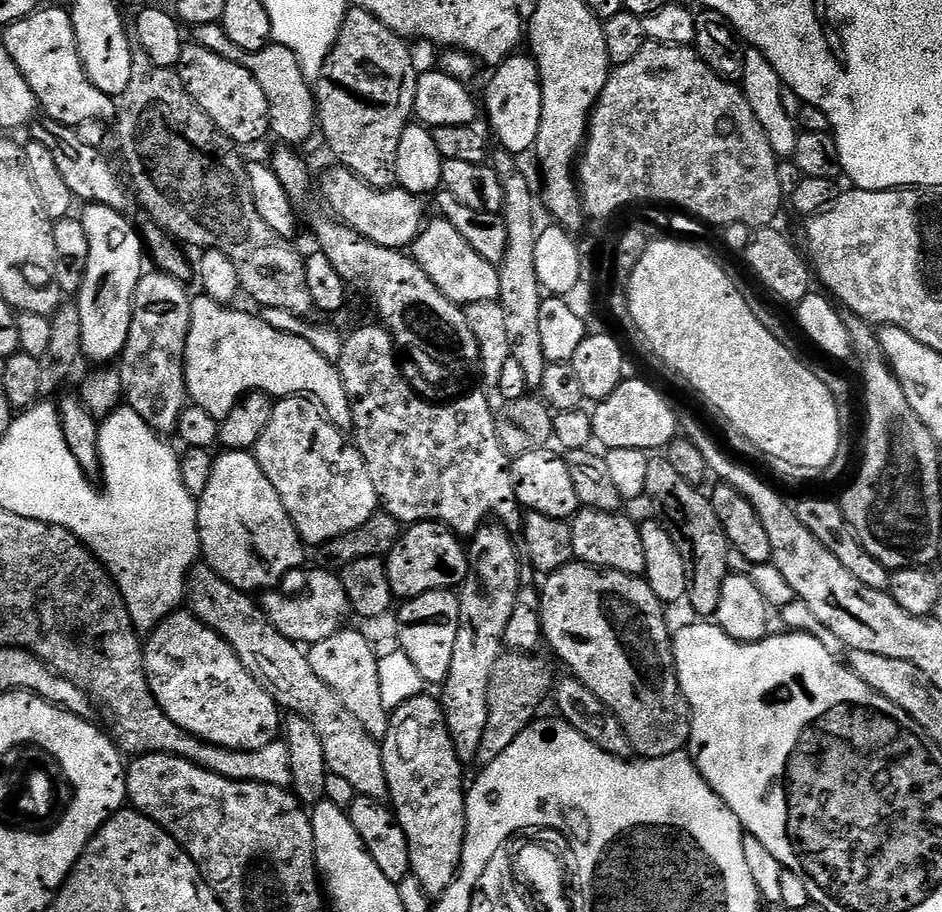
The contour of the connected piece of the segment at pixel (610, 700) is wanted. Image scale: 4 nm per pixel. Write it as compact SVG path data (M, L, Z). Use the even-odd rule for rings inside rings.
M579 562L549 572L543 580L544 588L542 584L538 592L543 643L549 644L557 658L572 671L569 673L594 690L601 702L616 715L631 751L646 760L685 751L692 733L692 711L678 682L676 659L672 653L674 636L670 628L668 632L665 605L661 604L654 590L650 590L648 581L618 570Z

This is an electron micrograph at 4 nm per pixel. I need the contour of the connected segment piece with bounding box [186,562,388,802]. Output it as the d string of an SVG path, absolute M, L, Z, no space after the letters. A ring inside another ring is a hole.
M203 562L188 574L186 581L186 608L203 624L210 626L238 654L242 666L259 684L264 685L281 705L288 704L289 713L306 718L314 726L318 738L322 738L322 754L331 775L343 778L354 786L357 797L384 802L388 800L388 783L384 765L384 749L381 741L366 734L366 730L342 706L342 698L314 674L307 651L290 638L278 634L275 626L261 611L259 603L249 593L239 592L230 586L217 572Z

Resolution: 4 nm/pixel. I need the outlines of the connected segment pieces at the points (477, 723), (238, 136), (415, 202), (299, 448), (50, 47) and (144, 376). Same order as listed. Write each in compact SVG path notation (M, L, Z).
M485 522L481 524L480 528L474 533L467 541L466 547L468 555L470 557L470 563L468 566L468 577L464 579L464 583L460 585L458 589L458 595L460 597L460 617L458 618L458 642L454 642L454 658L450 661L450 670L448 671L448 677L445 678L442 691L442 707L444 710L444 725L448 728L450 738L454 742L454 750L458 754L458 758L462 762L475 761L478 754L478 746L482 746L482 734L486 734L486 718L488 717L488 683L490 682L490 670L494 670L494 662L498 662L498 658L502 655L502 641L506 634L506 626L510 622L510 618L514 614L516 609L516 602L520 598L520 589L522 587L522 579L520 580L520 560L522 564L522 552L514 541L513 533L509 532L503 524L499 522Z
M194 42L185 43L178 71L182 78L182 86L194 98L194 102L226 134L237 146L256 144L270 132L270 118L268 117L268 103L266 94L262 94L262 86L238 62L226 62L226 58L218 58L214 50L206 50Z
M335 166L324 177L319 177L318 192L333 208L344 223L349 224L367 243L377 244L383 248L407 249L414 243L420 231L424 229L424 203L421 197L410 194L405 188L375 188L370 186L361 176L354 175L348 168Z
M285 396L273 403L270 422L256 443L254 455L258 466L262 474L270 478L270 486L278 490L278 498L282 498L282 506L286 506L286 514L290 514L305 545L319 546L330 542L330 538L350 534L350 530L358 530L362 522L375 516L378 511L370 470L366 470L366 462L355 443L344 436L347 435L328 421L315 400L307 396Z
M49 6L39 12L31 12L29 16L7 25L2 38L6 42L6 50L10 50L10 58L14 58L18 70L22 70L22 78L30 82L39 111L47 119L75 129L82 122L115 121L116 100L90 82L76 45L72 17L67 7Z
M145 271L134 294L130 334L118 357L123 399L157 434L175 433L178 418L182 418L182 410L190 403L184 377L184 355L192 300L184 288L187 287L181 281L164 272Z

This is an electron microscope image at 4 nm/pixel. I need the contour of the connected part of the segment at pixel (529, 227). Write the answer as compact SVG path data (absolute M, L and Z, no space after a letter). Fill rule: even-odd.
M496 150L491 153L490 156L491 163L494 165L496 173L500 176L500 181L502 182L502 190L504 191L504 211L502 213L502 219L506 230L508 231L508 241L506 242L506 254L504 255L504 261L498 265L500 269L500 299L498 303L502 306L502 310L506 313L506 335L508 335L510 341L510 354L512 355L511 360L518 362L518 366L522 366L522 374L526 377L526 382L528 383L529 389L539 390L542 386L542 374L546 374L546 366L549 364L546 354L542 354L542 338L538 333L542 331L538 326L538 310L542 310L542 302L545 297L542 295L542 289L540 283L538 282L538 270L534 270L534 250L536 249L536 237L538 235L538 227L536 228L536 208L538 212L538 204L532 201L532 184L523 176L522 173L516 169L517 161L514 159L512 153L503 150Z

